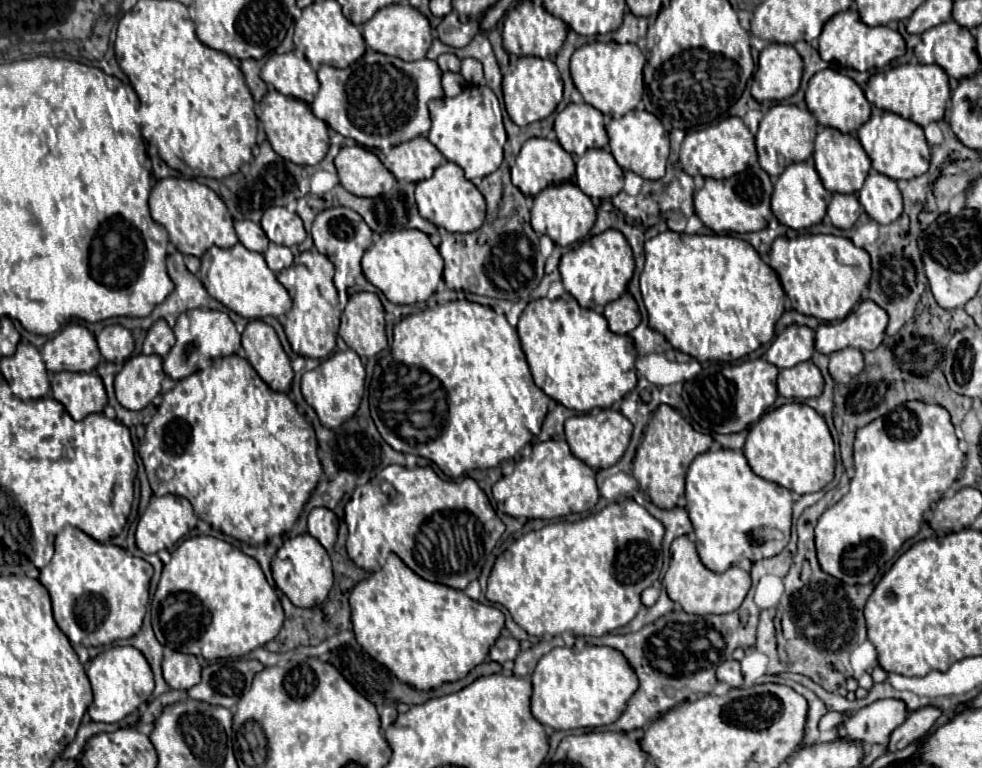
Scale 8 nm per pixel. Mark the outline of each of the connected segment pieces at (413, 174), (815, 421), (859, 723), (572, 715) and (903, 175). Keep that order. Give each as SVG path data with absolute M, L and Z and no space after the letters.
M415 137L389 151L383 165L403 181L423 181L433 175L433 171L443 165L445 159L439 149L427 137Z
M787 403L767 411L751 425L743 453L749 467L763 479L773 481L797 495L821 491L835 471L835 445L825 419L805 403Z
M881 699L851 713L839 729L841 737L863 743L887 743L891 733L907 719L909 711L901 699Z
M583 645L581 649L555 647L541 657L531 683L531 713L541 725L547 725L555 731L613 723L619 713L623 713L627 699L639 685L633 669L619 651L593 645Z
M877 111L857 131L857 135L859 135L859 141L865 149L865 153L871 159L873 169L879 171L881 175L887 175L887 177L899 181L899 179L913 179L913 177L927 173L929 159L931 159L929 145L925 141L923 129L919 125L915 125L913 121L903 119L889 111Z

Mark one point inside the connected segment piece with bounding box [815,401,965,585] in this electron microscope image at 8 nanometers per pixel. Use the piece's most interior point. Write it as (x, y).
(905, 461)

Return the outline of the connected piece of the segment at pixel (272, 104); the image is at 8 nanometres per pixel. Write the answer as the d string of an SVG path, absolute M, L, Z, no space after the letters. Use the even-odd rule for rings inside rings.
M271 87L259 105L261 105L261 123L275 153L279 153L287 161L295 161L297 165L317 165L325 159L329 151L327 125L311 113L307 103L293 97L285 97Z

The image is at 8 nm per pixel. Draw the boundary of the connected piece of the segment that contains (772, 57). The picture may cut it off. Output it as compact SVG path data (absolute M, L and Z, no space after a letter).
M767 45L759 55L751 95L755 101L783 101L797 93L803 75L803 61L793 45Z

